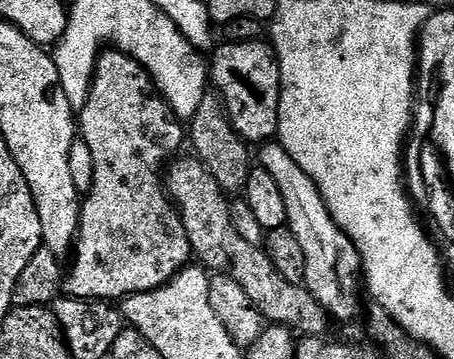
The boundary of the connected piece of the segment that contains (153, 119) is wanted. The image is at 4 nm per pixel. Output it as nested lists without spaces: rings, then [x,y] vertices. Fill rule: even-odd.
[[[104,50],[96,59],[96,73],[92,75],[86,106],[78,112],[78,136],[90,146],[94,178],[92,189],[83,197],[80,206],[80,234],[76,237],[72,265],[69,268],[67,265],[62,276],[63,295],[76,300],[120,302],[125,296],[137,296],[140,292],[162,287],[183,268],[189,267],[193,259],[190,238],[175,204],[168,199],[162,179],[166,161],[175,157],[183,144],[185,147],[185,125],[157,92],[152,75],[137,60],[125,52]]]

